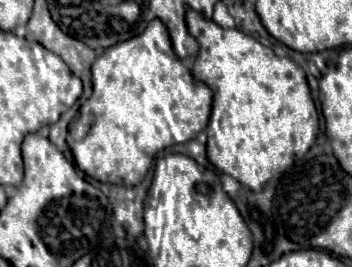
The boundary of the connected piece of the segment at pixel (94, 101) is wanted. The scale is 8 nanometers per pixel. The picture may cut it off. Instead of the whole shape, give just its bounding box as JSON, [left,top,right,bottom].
[66,18,212,186]

